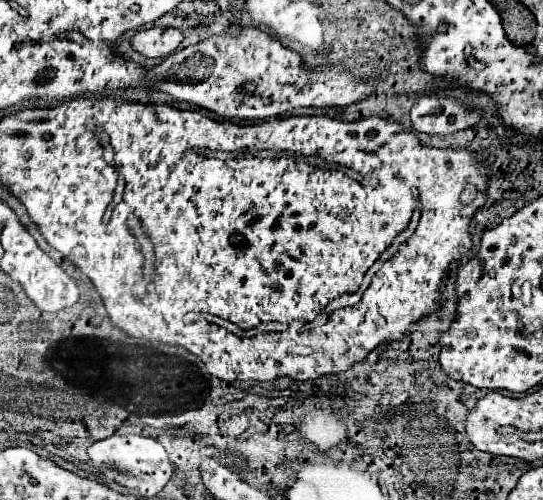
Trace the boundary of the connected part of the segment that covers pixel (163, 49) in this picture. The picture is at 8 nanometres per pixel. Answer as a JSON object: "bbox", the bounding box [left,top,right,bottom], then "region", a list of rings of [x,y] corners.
{"bbox":[131,27,183,57],"region":[[[151,27],[151,29],[145,29],[145,31],[139,31],[131,43],[133,47],[145,55],[145,57],[167,57],[171,55],[179,43],[183,41],[183,33],[179,29],[161,29],[161,27]]]}

